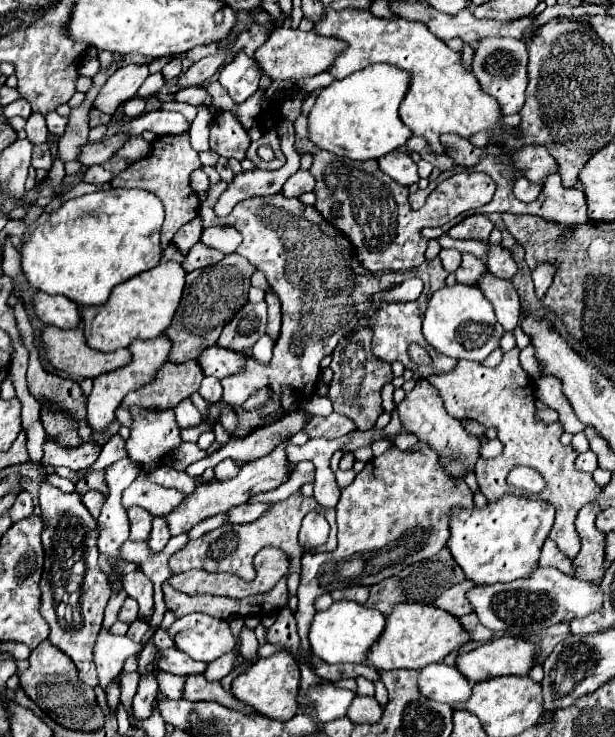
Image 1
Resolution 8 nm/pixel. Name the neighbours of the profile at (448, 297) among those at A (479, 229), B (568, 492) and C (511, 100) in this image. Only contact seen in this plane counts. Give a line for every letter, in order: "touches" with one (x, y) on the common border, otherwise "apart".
A: apart
B: touches (469, 360)
C: apart

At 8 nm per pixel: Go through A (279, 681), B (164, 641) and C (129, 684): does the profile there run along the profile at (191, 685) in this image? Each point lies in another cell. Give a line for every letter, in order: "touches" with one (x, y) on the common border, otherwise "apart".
A: touches (241, 701)
B: apart
C: apart

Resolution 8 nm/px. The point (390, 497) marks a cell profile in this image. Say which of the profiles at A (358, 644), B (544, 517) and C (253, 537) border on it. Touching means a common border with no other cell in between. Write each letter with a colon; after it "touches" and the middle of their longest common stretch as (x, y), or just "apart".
A: touches (307, 634)
B: touches (450, 518)
C: touches (336, 536)

